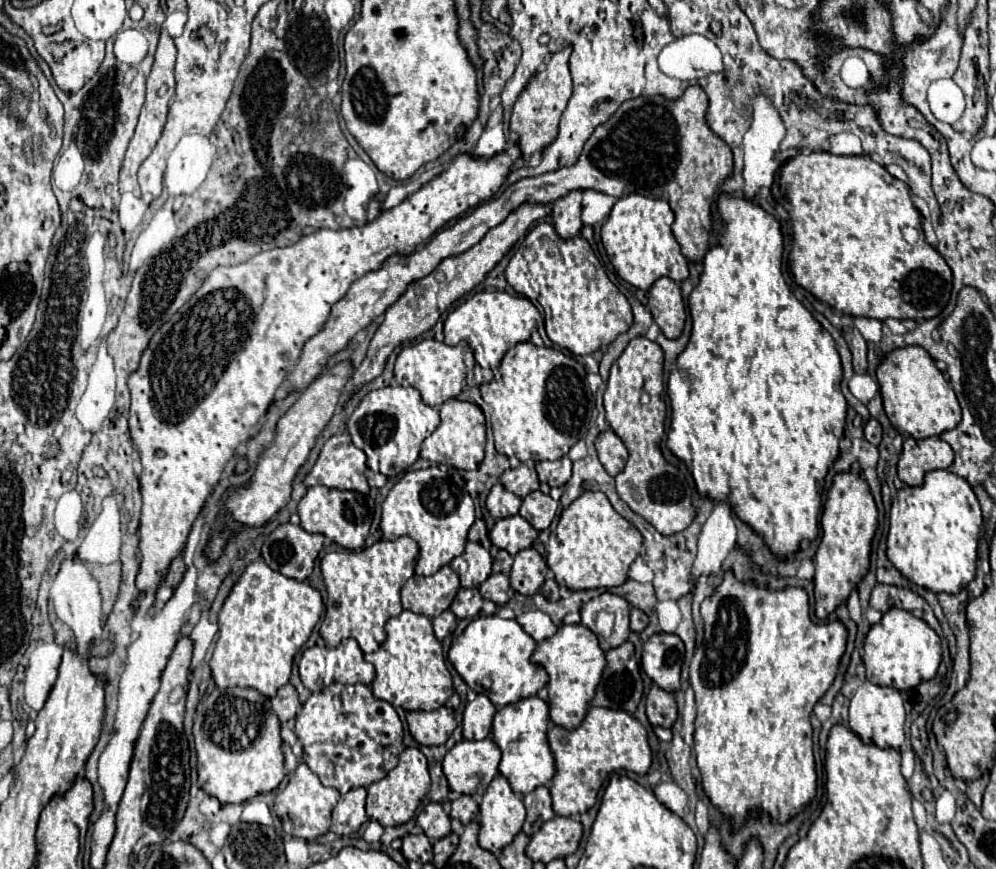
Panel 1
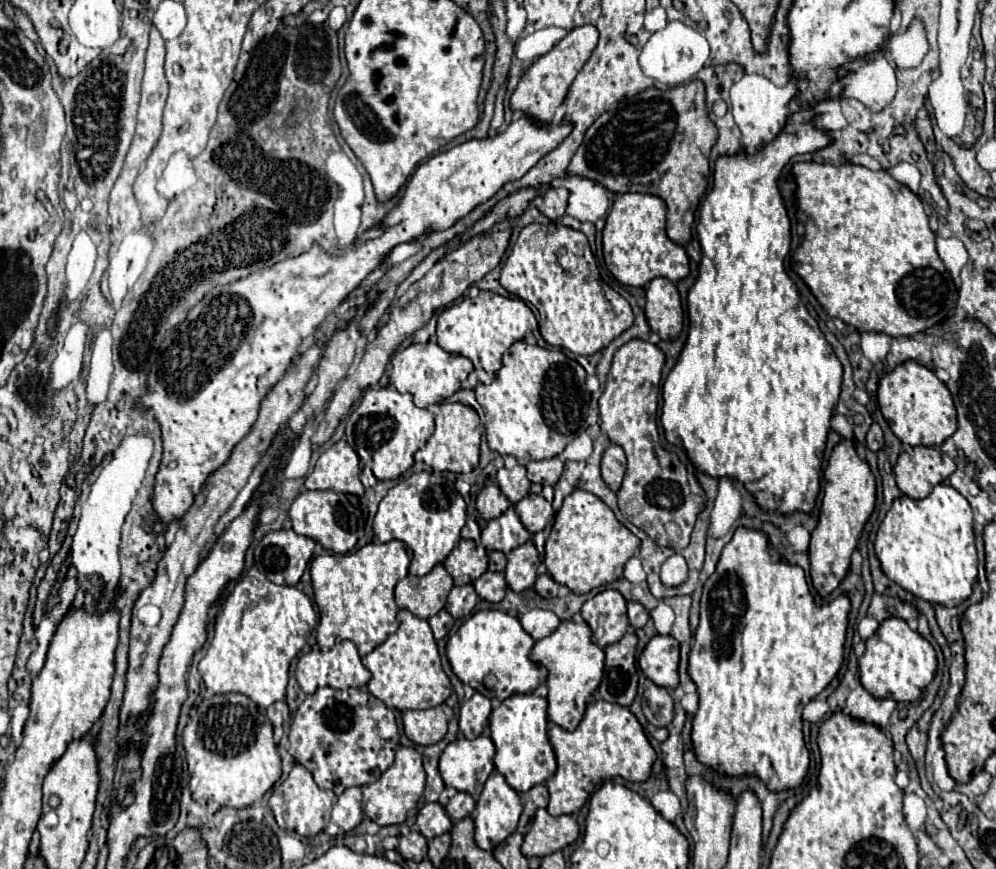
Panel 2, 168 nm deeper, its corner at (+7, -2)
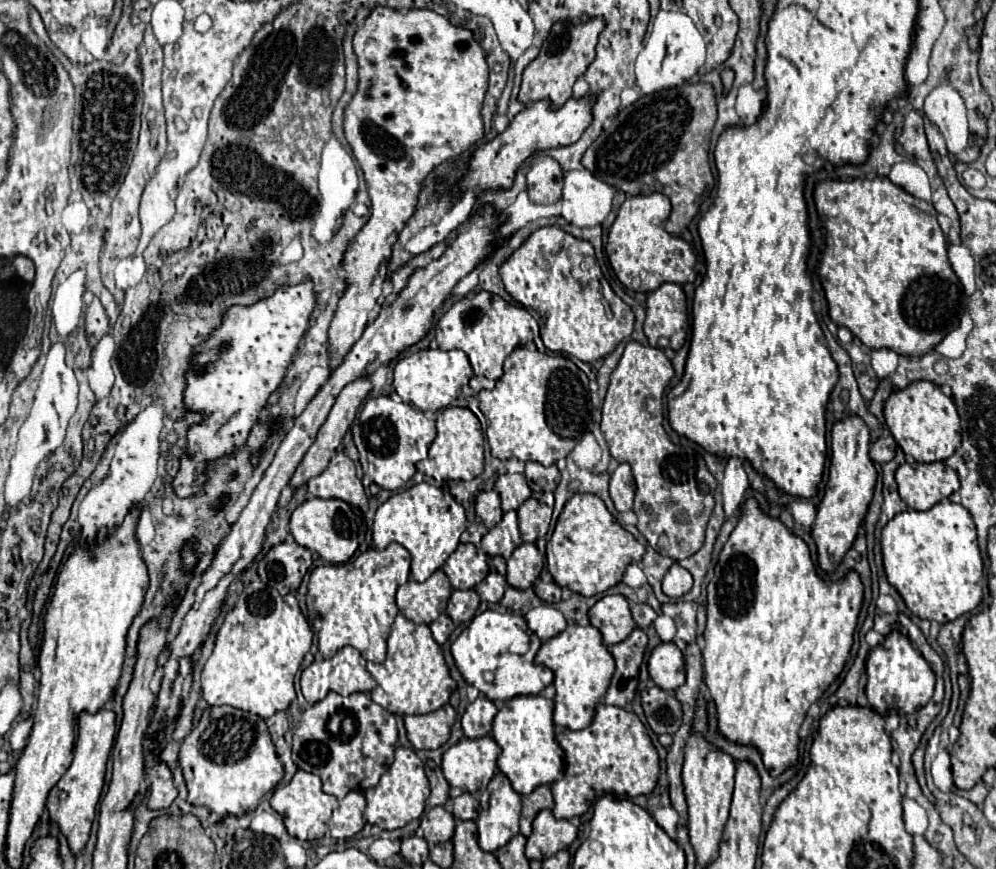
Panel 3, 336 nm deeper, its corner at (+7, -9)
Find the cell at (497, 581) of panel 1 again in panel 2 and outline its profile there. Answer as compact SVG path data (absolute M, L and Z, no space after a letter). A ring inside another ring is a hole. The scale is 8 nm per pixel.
M486 571L482 577L478 577L478 581L474 581L476 593L490 603L500 603L506 595L506 587L504 573L498 571Z

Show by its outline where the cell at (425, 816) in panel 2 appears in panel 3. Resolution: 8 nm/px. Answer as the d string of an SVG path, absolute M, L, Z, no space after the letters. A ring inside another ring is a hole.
M434 806L420 818L420 830L428 844L440 844L454 836L454 816L442 806Z

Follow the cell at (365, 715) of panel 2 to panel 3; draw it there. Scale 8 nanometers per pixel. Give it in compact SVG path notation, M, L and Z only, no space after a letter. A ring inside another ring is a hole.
M328 692L328 696L314 706L310 706L300 724L294 730L292 760L298 768L312 772L322 778L322 788L326 794L342 800L348 792L364 792L378 784L384 772L394 762L394 744L398 740L396 718L382 706L374 704L368 694L340 696ZM342 724L354 724L354 732L346 734Z

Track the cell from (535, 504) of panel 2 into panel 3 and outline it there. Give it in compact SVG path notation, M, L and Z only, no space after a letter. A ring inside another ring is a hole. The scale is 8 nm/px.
M528 498L516 512L518 512L518 524L524 542L536 542L538 538L546 536L553 512L550 506L546 506L540 500Z

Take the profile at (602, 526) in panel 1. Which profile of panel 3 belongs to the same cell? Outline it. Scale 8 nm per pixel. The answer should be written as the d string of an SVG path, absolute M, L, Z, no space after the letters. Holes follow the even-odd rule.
M574 494L554 528L546 546L548 572L562 586L582 596L602 594L624 576L624 570L632 562L640 562L646 548L624 530L618 520L608 512L606 504L594 494Z

